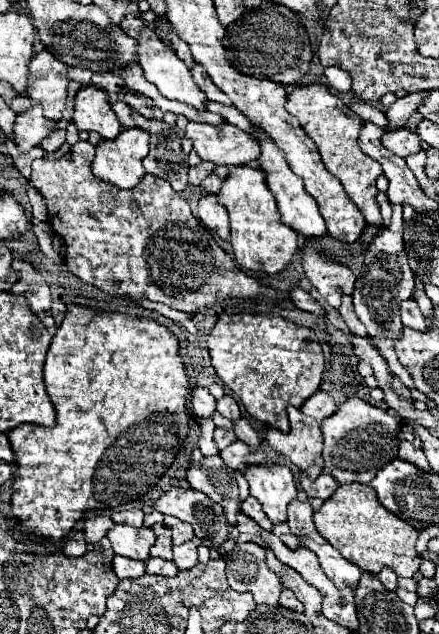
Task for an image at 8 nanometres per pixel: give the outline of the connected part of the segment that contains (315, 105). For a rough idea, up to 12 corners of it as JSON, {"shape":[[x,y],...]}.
{"shape":[[324,85],[286,111],[318,147],[366,223],[382,227],[382,167],[358,147],[364,121]]}

